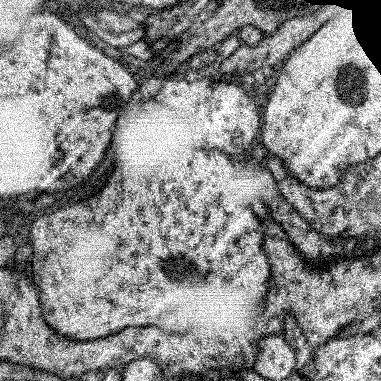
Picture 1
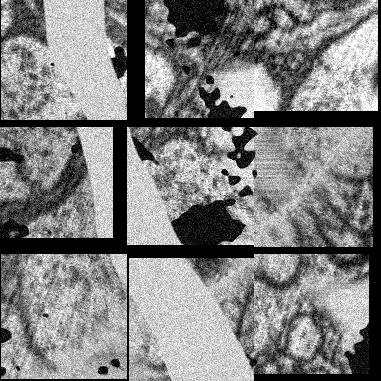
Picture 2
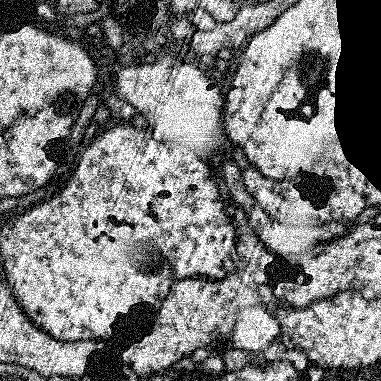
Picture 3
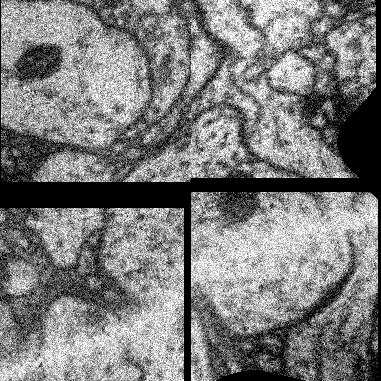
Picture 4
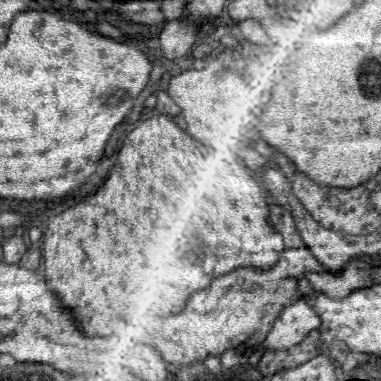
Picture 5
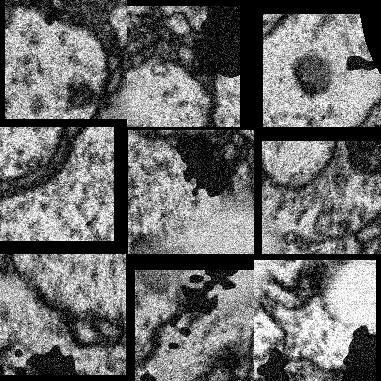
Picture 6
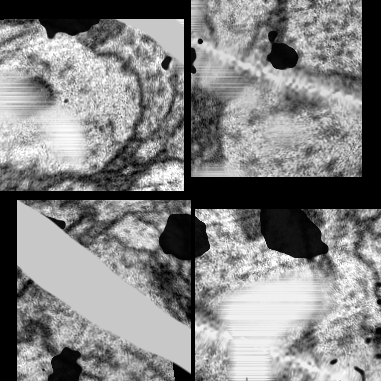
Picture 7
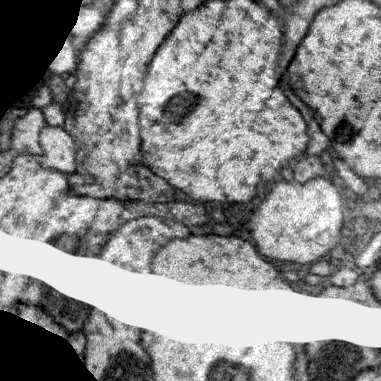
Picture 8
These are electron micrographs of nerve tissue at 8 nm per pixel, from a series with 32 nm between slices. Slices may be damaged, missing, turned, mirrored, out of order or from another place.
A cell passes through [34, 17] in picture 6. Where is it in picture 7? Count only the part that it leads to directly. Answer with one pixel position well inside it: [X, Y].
[322, 150]

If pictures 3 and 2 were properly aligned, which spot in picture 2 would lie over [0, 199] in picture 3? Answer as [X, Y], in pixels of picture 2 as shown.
[8, 203]

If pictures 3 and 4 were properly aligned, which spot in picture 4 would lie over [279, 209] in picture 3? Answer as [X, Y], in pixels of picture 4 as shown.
[177, 72]

